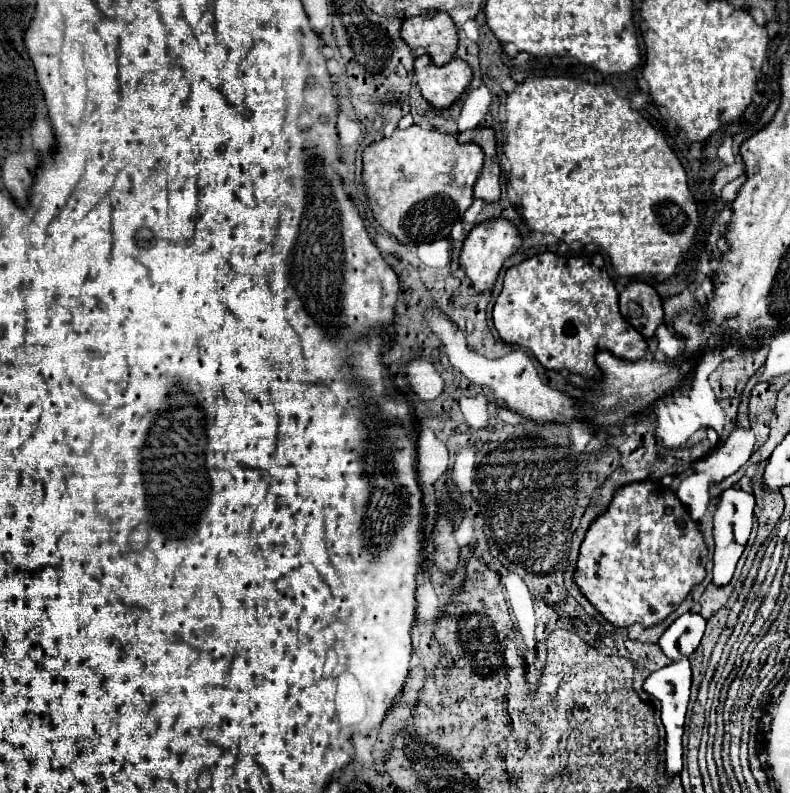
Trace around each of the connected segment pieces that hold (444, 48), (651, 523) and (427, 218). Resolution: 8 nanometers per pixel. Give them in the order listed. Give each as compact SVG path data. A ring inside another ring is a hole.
M426 13L404 19L402 39L412 47L424 47L436 65L454 59L458 49L458 29L448 13Z
M640 481L620 487L614 493L608 511L590 525L580 547L574 581L586 599L614 627L632 627L634 623L652 627L664 621L686 599L694 585L702 583L706 577L706 557L708 547L698 523L692 521L676 493L660 483Z
M412 125L410 129L404 131L396 129L392 137L384 137L368 145L362 153L362 159L364 159L364 173L362 173L364 187L376 221L400 243L420 245L448 237L452 225L462 221L466 209L474 201L472 191L482 169L484 151L480 149L480 145L458 143L454 135L440 133L438 129L422 129L420 125Z

